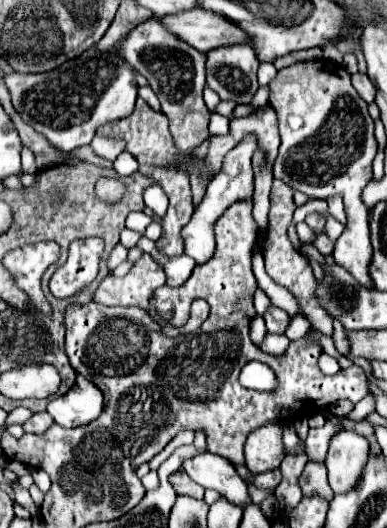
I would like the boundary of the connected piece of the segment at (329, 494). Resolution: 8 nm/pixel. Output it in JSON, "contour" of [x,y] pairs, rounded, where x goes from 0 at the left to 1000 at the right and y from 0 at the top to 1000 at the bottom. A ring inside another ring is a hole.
{"contour":[[[796,875],[791,886],[786,886],[786,894],[775,898],[770,913],[775,913],[775,924],[780,924],[780,936],[786,936],[786,939],[822,936],[827,943],[858,951],[863,932],[858,932],[853,920],[848,920],[842,883],[837,883],[832,875]]]}

